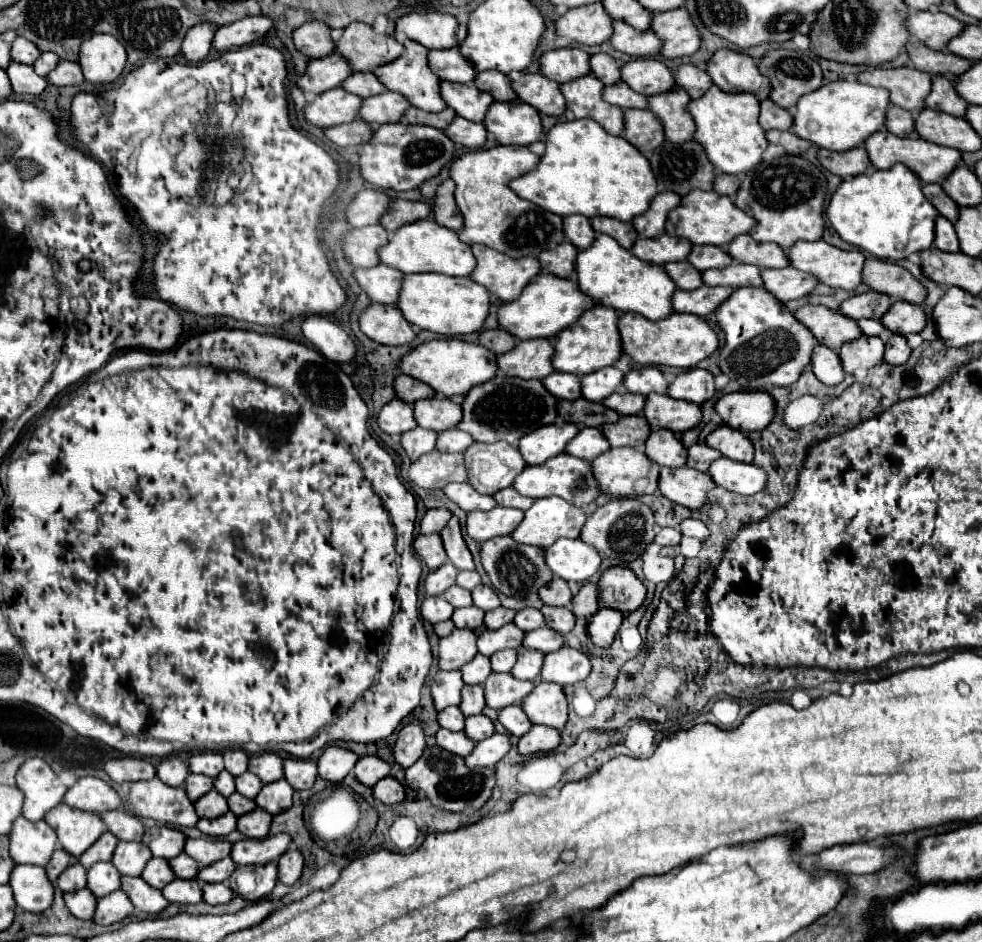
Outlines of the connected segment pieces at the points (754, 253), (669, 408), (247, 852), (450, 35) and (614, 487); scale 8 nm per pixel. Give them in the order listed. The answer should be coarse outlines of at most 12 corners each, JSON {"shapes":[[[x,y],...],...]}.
{"shapes":[[[734,238],[726,252],[744,264],[786,268],[788,254],[774,242]],[[648,394],[654,430],[684,432],[702,422],[700,404]],[[290,834],[242,840],[232,846],[238,866],[278,860],[292,844]],[[406,14],[396,30],[428,50],[456,48],[468,34],[452,14]],[[632,446],[592,466],[602,492],[626,498],[658,490],[660,466]]]}

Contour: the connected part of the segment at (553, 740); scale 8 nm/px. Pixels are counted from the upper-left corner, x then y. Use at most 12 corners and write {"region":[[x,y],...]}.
{"region":[[532,726],[518,742],[520,754],[548,754],[560,730]]}

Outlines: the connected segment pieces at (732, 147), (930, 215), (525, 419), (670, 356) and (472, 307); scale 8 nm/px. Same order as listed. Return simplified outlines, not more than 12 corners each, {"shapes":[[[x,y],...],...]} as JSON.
{"shapes":[[[712,86],[688,110],[694,140],[726,172],[768,148],[760,100]],[[902,164],[846,178],[826,214],[892,262],[930,248],[938,210]],[[496,376],[462,404],[476,442],[518,440],[556,420],[540,380]],[[696,314],[618,320],[642,366],[694,368],[720,346]],[[408,274],[396,306],[444,336],[482,330],[492,294],[468,276]]]}

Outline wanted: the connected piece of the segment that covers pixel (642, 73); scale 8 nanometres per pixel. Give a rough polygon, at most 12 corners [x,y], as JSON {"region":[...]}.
{"region":[[650,58],[622,68],[622,80],[644,96],[676,86],[672,70]]}

